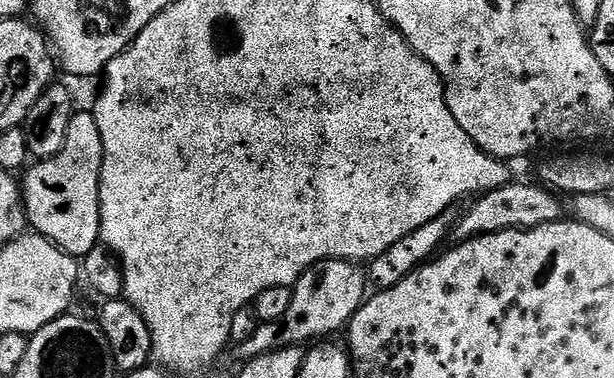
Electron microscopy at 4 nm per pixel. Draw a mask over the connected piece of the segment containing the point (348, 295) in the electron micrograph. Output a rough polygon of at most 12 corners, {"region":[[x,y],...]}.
{"region":[[318,261],[293,304],[242,342],[250,359],[346,330],[369,293],[353,261]]}

